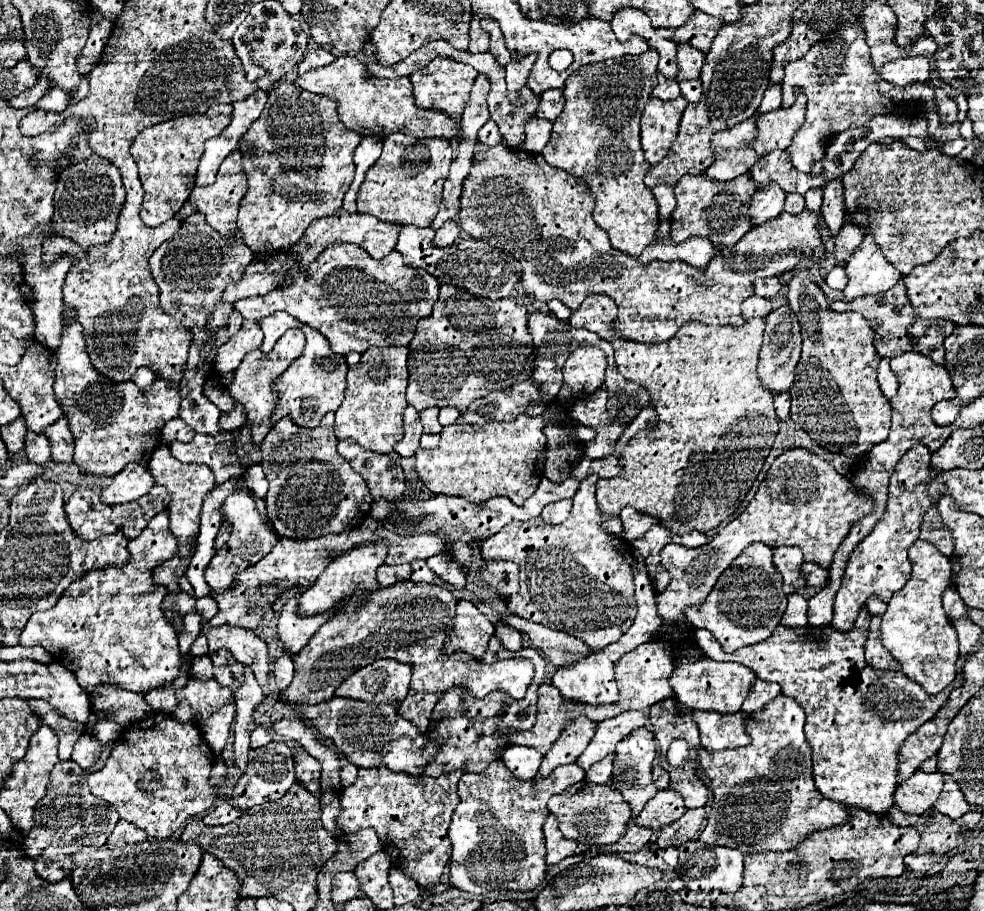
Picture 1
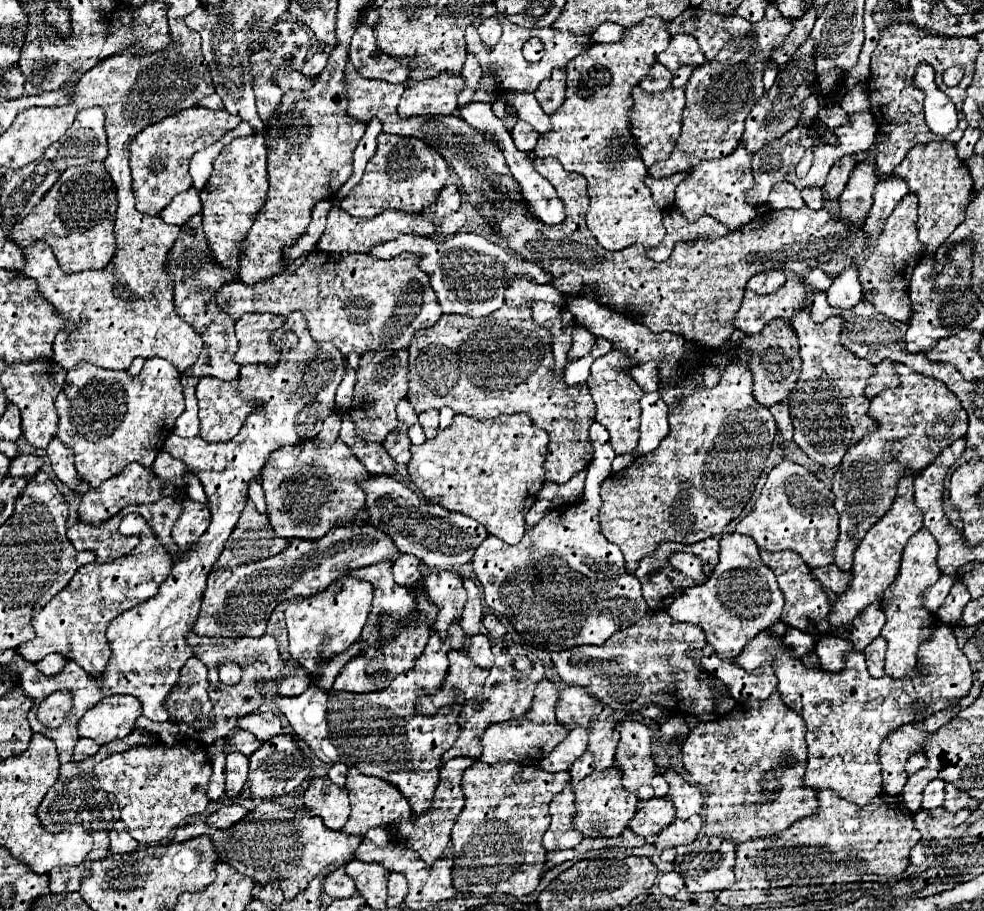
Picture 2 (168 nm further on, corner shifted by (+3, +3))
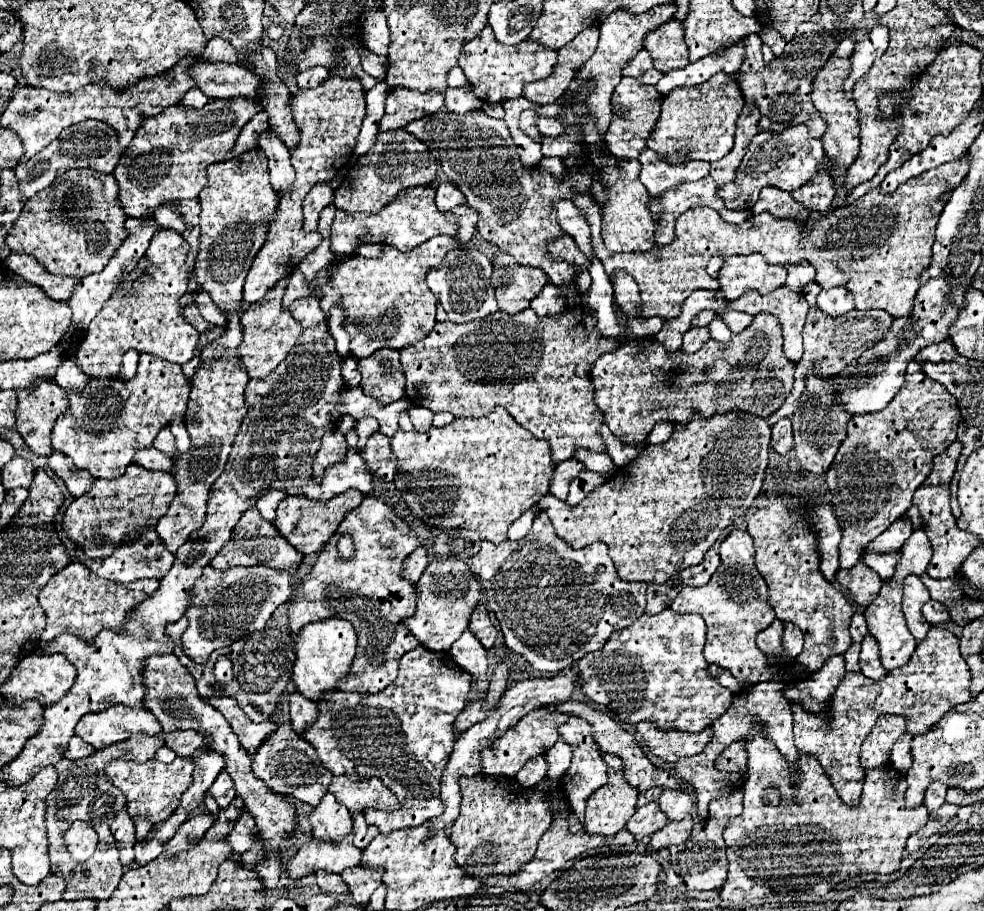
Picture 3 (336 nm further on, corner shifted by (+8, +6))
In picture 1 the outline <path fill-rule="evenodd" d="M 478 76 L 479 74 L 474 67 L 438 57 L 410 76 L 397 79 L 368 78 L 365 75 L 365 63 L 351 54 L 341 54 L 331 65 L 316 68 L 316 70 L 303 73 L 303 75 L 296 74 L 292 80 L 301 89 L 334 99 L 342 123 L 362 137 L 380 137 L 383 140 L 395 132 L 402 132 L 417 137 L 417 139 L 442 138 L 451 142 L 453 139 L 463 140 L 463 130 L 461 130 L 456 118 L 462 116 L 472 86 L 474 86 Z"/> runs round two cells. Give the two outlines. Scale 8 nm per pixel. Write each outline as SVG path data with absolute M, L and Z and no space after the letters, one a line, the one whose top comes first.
M341 54L331 65L303 75L296 74L292 80L301 89L334 99L342 123L362 137L380 137L383 140L395 132L402 132L417 139L442 138L449 142L453 139L463 140L463 130L456 117L416 107L409 76L397 79L368 78L365 75L365 63L351 54Z
M438 57L409 76L413 102L420 110L436 110L457 118L462 116L478 76L474 67Z

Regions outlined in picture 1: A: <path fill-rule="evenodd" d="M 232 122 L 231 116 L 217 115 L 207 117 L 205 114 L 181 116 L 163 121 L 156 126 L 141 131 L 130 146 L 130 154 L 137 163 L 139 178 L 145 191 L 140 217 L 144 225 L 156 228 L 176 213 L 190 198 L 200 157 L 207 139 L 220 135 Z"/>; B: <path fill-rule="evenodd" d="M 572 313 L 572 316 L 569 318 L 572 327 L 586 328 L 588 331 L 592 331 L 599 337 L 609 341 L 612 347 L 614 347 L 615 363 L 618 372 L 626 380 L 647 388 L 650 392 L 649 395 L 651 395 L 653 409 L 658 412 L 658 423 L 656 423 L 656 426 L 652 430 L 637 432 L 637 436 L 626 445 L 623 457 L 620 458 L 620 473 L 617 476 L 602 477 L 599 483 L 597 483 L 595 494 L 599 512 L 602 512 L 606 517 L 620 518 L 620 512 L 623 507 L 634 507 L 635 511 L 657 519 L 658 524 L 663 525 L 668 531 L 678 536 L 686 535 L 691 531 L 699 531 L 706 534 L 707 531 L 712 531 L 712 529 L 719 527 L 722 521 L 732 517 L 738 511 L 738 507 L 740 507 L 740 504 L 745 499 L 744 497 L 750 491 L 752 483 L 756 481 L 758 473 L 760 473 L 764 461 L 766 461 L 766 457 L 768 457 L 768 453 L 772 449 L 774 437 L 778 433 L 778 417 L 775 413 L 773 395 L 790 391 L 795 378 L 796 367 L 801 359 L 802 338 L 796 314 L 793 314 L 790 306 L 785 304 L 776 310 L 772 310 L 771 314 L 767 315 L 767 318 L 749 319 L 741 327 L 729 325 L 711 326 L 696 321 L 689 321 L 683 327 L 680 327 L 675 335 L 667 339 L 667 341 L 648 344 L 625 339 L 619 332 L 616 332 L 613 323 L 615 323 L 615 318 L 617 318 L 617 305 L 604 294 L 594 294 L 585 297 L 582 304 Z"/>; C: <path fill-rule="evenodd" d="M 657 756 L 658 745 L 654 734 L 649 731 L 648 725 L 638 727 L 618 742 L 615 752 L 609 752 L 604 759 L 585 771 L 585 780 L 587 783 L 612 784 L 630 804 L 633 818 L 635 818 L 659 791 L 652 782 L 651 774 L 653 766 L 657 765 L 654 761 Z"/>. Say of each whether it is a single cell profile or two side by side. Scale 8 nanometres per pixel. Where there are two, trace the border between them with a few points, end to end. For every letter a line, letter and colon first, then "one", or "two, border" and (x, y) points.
A: one
B: two, border (765, 318), (756, 372), (760, 384), (772, 396)
C: two, border (615, 752), (612, 767), (610, 782)

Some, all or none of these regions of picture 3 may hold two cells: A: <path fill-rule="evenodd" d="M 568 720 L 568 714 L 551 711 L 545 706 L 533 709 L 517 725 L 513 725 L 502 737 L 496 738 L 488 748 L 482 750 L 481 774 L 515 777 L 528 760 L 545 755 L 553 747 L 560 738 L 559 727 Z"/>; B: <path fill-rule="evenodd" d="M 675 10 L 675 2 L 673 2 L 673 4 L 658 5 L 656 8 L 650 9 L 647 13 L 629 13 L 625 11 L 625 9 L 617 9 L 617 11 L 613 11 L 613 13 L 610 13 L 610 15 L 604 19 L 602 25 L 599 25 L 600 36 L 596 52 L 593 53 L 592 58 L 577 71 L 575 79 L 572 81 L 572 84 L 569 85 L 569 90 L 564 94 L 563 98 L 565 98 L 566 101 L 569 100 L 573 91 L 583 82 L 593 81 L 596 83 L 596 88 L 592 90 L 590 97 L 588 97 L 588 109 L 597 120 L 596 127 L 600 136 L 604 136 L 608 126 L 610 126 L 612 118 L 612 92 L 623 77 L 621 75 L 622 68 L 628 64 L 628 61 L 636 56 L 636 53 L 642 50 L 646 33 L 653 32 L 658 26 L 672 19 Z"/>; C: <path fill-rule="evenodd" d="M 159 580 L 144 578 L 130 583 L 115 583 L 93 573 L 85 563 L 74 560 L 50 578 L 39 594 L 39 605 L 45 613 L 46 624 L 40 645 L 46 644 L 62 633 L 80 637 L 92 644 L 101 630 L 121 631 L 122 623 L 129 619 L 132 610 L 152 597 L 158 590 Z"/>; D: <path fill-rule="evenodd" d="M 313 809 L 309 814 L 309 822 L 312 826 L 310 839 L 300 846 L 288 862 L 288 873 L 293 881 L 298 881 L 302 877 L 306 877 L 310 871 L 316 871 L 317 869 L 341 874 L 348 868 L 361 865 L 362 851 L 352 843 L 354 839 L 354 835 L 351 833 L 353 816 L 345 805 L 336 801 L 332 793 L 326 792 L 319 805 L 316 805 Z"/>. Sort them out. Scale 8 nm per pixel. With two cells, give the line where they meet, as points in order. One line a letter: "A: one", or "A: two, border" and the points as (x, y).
A: one
B: one
C: one
D: two, border (350, 831), (338, 841), (319, 840), (310, 835)

